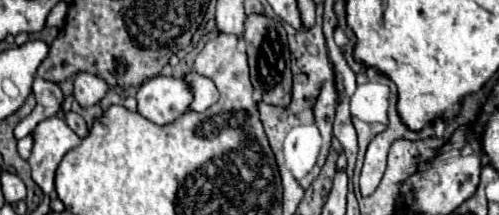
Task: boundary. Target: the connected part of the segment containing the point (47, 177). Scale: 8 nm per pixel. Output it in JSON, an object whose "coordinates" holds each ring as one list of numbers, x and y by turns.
{"coordinates":[[52,116,34,128,34,148,28,162,32,168,32,178,44,194,54,192,56,168,64,154,78,144,80,138,58,116]]}

